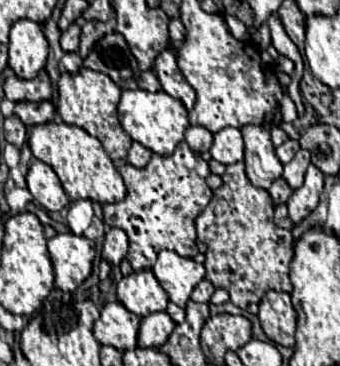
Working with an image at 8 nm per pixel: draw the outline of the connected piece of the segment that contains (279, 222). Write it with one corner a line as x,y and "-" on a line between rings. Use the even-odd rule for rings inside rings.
277,206
275,208
275,226
285,228
285,230
293,230
293,222
287,216
287,206

